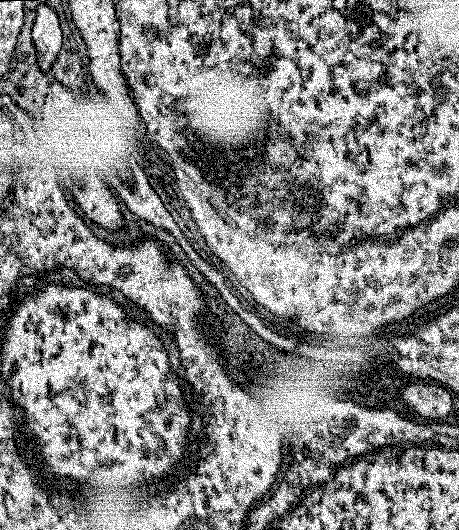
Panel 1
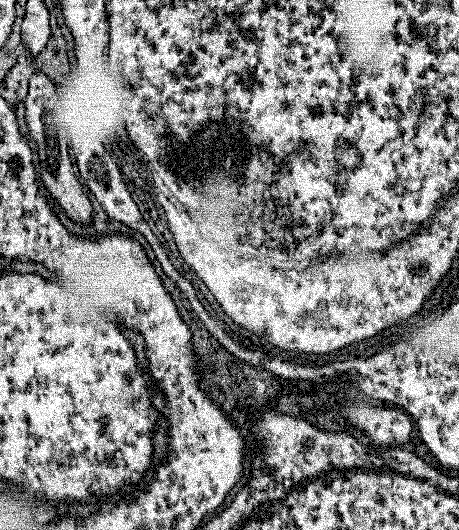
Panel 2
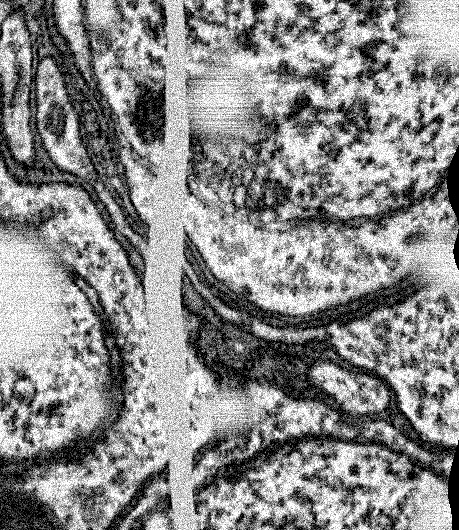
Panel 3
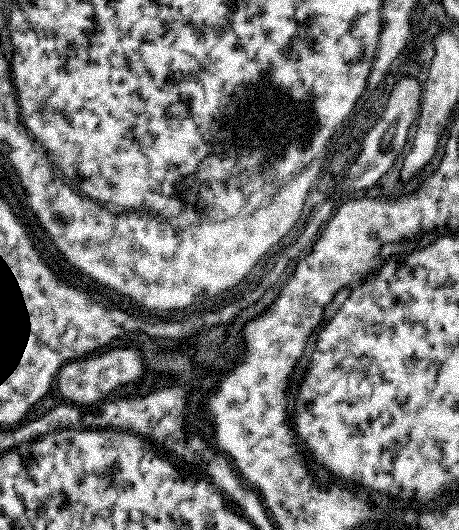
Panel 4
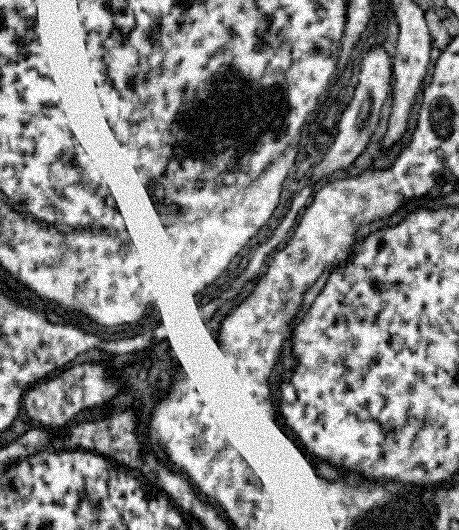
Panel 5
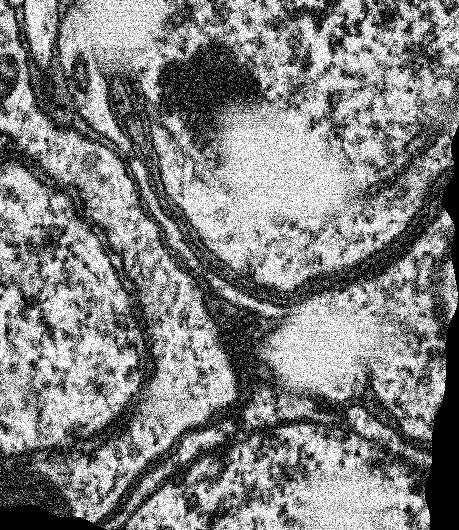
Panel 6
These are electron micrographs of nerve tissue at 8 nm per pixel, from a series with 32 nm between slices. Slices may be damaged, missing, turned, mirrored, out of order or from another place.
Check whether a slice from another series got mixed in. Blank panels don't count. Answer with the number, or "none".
none

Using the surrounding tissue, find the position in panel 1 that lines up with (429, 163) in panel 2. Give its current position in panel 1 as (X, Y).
(450, 136)

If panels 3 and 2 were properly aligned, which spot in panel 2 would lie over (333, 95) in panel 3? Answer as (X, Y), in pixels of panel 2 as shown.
(328, 130)

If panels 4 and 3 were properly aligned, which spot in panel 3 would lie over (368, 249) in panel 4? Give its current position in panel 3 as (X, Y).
(52, 227)

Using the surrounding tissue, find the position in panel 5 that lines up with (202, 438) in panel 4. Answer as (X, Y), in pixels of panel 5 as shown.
(159, 455)

